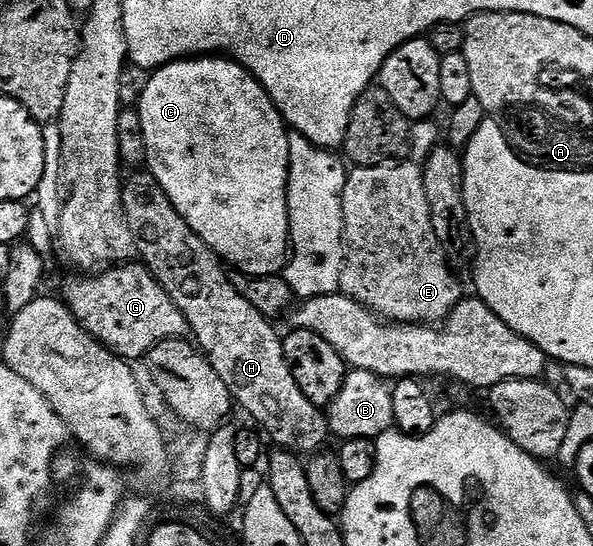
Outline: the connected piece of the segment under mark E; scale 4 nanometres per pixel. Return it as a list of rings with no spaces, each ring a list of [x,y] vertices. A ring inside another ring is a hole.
[[[413,160],[385,166],[358,166],[348,171],[343,188],[344,249],[347,253],[341,267],[340,293],[394,324],[440,324],[463,297],[461,282],[453,275],[445,259],[446,247],[433,227],[431,204],[427,204],[421,172],[422,167],[418,163],[416,166]]]

